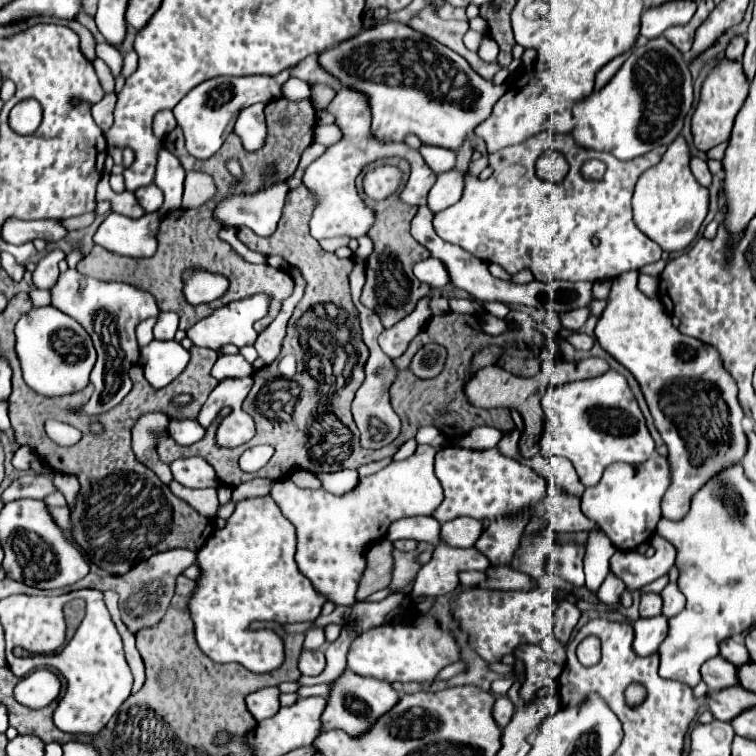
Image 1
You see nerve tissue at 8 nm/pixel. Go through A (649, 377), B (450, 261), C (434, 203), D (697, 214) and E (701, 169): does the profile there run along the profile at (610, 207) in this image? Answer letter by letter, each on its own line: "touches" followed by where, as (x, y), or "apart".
A: touches (624, 272)
B: touches (455, 244)
C: touches (458, 199)
D: touches (631, 204)
E: apart

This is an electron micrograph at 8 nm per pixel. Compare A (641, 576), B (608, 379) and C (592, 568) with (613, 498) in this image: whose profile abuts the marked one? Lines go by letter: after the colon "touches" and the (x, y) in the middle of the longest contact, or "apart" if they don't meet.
A: touches (625, 550)
B: touches (621, 461)
C: touches (609, 539)

